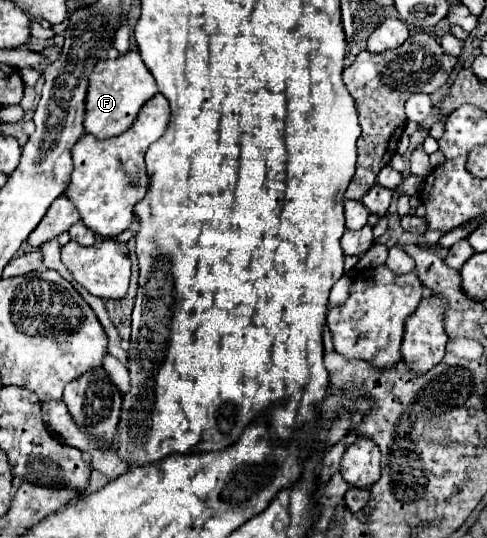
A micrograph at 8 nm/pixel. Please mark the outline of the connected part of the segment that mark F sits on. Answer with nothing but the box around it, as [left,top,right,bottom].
[84,50,156,138]

